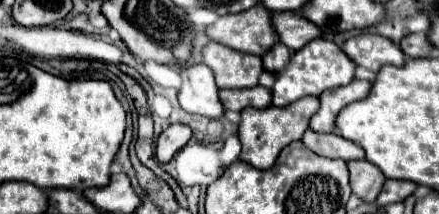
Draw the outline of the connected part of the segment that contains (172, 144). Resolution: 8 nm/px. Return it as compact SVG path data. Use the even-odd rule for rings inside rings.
M169 125L157 139L155 155L159 163L169 163L171 157L191 139L191 127L187 125Z

